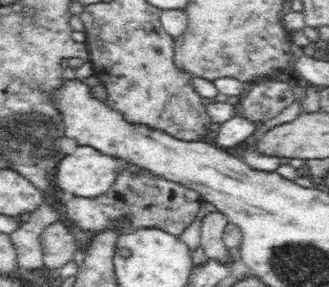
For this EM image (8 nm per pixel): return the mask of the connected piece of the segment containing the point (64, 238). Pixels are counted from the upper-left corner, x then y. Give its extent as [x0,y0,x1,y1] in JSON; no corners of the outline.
[42,220,77,269]

